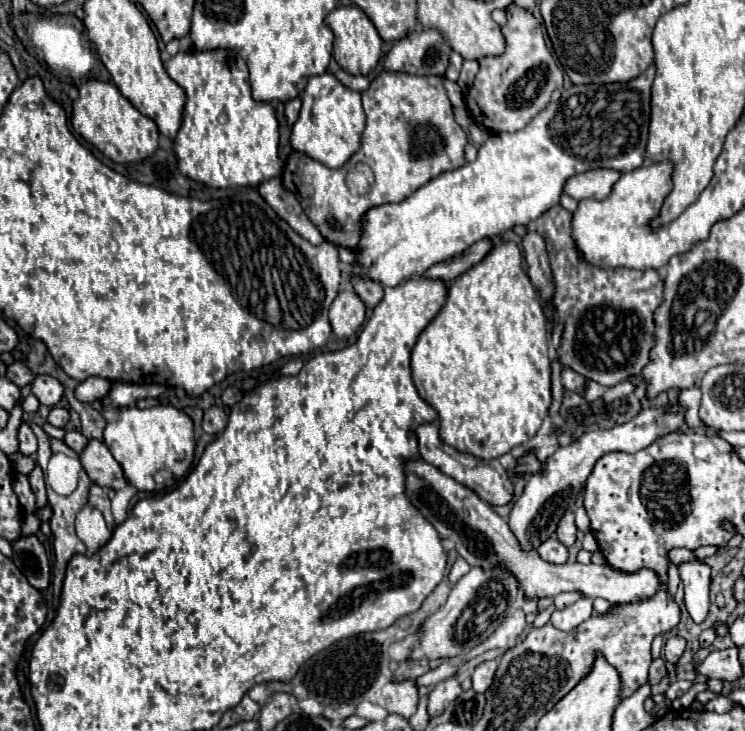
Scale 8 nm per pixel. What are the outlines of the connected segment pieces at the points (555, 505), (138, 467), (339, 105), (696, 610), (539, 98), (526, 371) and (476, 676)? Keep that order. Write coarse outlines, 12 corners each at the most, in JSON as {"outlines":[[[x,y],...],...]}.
{"outlines":[[[680,406],[588,430],[558,448],[510,512],[522,550],[548,540],[594,464],[684,424]],[[174,406],[124,408],[104,444],[138,490],[188,472],[194,424]],[[312,76],[290,144],[328,168],[358,152],[360,92]],[[704,560],[678,564],[684,604],[694,622],[708,614],[712,568]],[[510,4],[504,54],[480,58],[482,126],[516,132],[562,88],[532,12]],[[520,248],[450,284],[412,348],[442,442],[498,458],[552,402]],[[496,660],[482,662],[472,674],[476,692],[490,688]]]}

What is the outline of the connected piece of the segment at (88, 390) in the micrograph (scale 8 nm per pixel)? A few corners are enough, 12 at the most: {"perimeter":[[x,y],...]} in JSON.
{"perimeter":[[104,378],[80,382],[74,396],[80,402],[102,400],[108,392]]}

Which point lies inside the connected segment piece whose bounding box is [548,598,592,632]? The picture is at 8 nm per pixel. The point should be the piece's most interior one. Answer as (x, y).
(567, 619)

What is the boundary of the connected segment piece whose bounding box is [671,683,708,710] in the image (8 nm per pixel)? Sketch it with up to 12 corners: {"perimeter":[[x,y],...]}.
{"perimeter":[[706,683],[693,687],[671,703],[674,710],[689,708],[696,695],[707,689]]}

